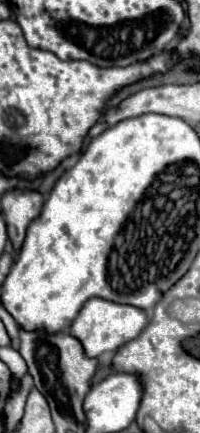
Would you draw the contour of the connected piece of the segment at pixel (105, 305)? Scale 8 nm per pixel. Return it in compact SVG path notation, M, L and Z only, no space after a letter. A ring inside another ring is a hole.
M91 297L83 309L79 311L79 315L75 317L75 321L71 323L71 335L75 335L83 347L85 353L89 357L97 357L105 351L117 351L123 343L127 343L129 339L135 339L143 327L147 325L147 313L143 309L137 309L133 305L121 305L121 303L113 303L113 301L105 301L101 297Z

